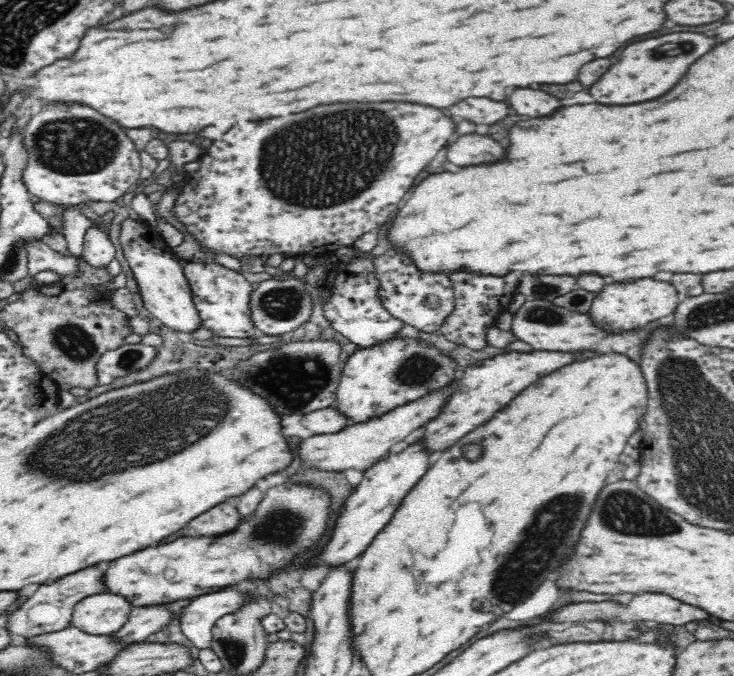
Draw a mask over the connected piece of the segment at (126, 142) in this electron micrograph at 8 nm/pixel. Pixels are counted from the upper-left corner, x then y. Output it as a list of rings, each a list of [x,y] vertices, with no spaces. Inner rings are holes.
[[[48,104],[32,116],[24,130],[30,160],[24,184],[34,198],[54,206],[80,206],[94,202],[116,202],[128,190],[138,188],[140,154],[124,128],[84,104]]]

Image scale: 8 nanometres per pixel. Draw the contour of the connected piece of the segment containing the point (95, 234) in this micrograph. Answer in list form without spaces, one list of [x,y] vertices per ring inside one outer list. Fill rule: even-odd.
[[[94,226],[86,230],[82,260],[90,266],[110,266],[110,262],[116,260],[116,246],[110,240],[108,232],[102,232]]]

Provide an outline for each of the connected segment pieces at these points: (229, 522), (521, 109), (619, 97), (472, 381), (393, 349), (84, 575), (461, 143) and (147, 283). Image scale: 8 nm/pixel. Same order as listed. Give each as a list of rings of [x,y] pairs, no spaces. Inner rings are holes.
[[[222,502],[212,510],[194,518],[188,526],[196,528],[200,536],[218,536],[218,534],[234,532],[240,522],[242,522],[242,514],[238,512],[238,508],[234,504]]]
[[[514,90],[510,94],[510,106],[518,112],[518,114],[524,114],[524,116],[530,116],[530,118],[540,118],[540,116],[548,116],[548,114],[554,114],[562,102],[542,90]]]
[[[676,32],[630,44],[622,50],[620,60],[610,66],[610,70],[594,86],[590,86],[588,92],[600,104],[638,104],[660,98],[672,90],[688,72],[690,64],[710,52],[712,46],[716,46],[714,38],[706,38],[704,34],[696,32]]]
[[[506,352],[498,354],[494,358],[482,360],[472,364],[464,376],[456,384],[454,396],[450,396],[448,406],[442,410],[438,418],[434,418],[430,424],[424,426],[424,442],[428,444],[430,450],[436,454],[448,450],[452,444],[462,440],[466,434],[474,432],[480,424],[486,424],[498,410],[508,406],[524,388],[528,388],[532,382],[538,378],[572,364],[574,360],[582,360],[584,356],[590,356],[590,352]]]
[[[396,338],[374,348],[358,350],[354,356],[350,356],[350,360],[346,360],[334,406],[350,420],[350,424],[366,424],[372,418],[376,420],[386,416],[388,412],[430,396],[436,388],[454,382],[454,370],[456,362],[442,356],[436,346],[426,344],[424,340]]]
[[[86,568],[82,572],[76,572],[76,574],[70,574],[62,580],[56,580],[54,584],[42,584],[34,596],[30,596],[22,608],[18,608],[10,618],[8,618],[8,624],[6,630],[12,632],[14,638],[36,638],[36,636],[44,636],[44,634],[50,634],[50,632],[60,632],[64,628],[70,628],[72,626],[72,616],[74,616],[74,606],[86,598],[86,596],[92,596],[92,594],[98,594],[98,592],[108,592],[104,588],[104,572],[100,568]]]
[[[468,134],[460,136],[454,144],[448,146],[448,160],[458,166],[476,166],[476,164],[492,164],[502,160],[506,154],[506,148],[486,136]]]
[[[126,220],[120,232],[120,242],[124,248],[124,256],[128,266],[132,268],[132,274],[138,282],[140,296],[144,306],[152,312],[152,316],[158,318],[160,324],[164,324],[172,332],[180,332],[182,336],[188,336],[196,332],[198,328],[204,328],[204,322],[200,318],[200,312],[194,304],[194,294],[190,288],[190,282],[184,274],[184,262],[178,260],[178,256],[170,250],[170,246],[164,242],[164,238],[158,234],[156,228],[150,228],[142,220]]]

